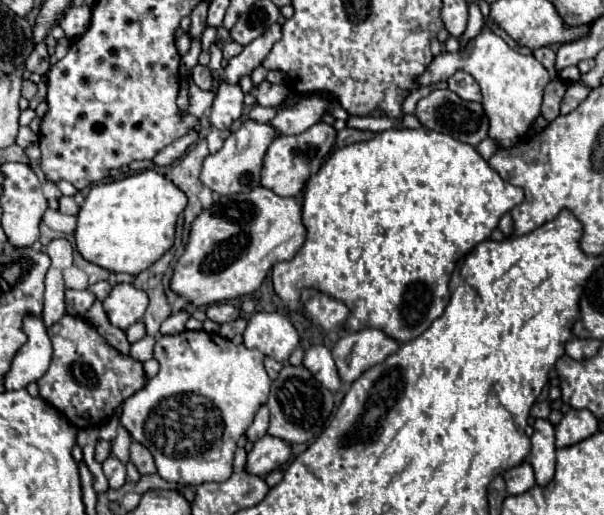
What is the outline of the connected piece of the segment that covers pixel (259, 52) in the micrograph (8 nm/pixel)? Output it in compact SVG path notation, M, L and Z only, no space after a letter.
M278 23L270 25L260 37L248 43L240 55L230 59L228 67L224 69L224 79L230 83L238 83L242 75L250 75L264 61L264 57L270 53L274 43L280 41L280 37L282 37L282 25Z

